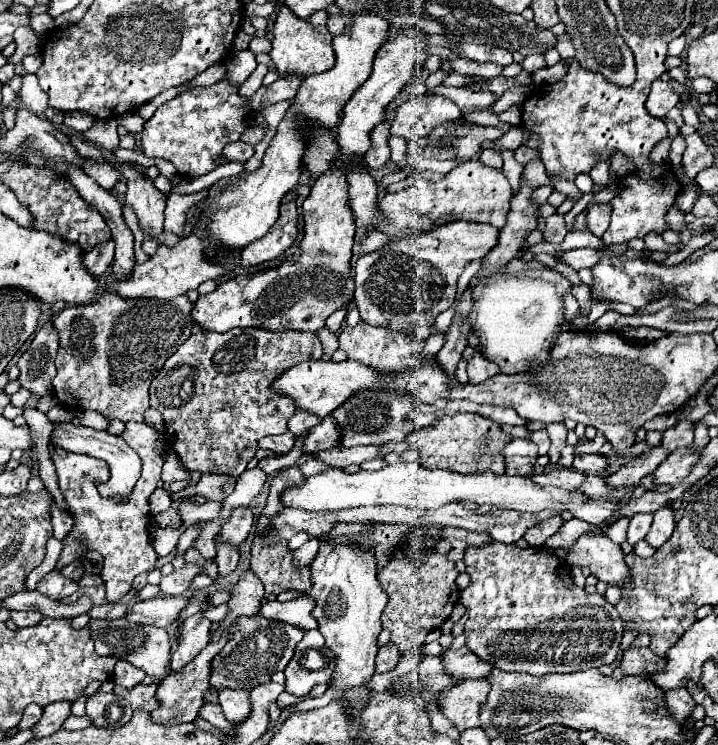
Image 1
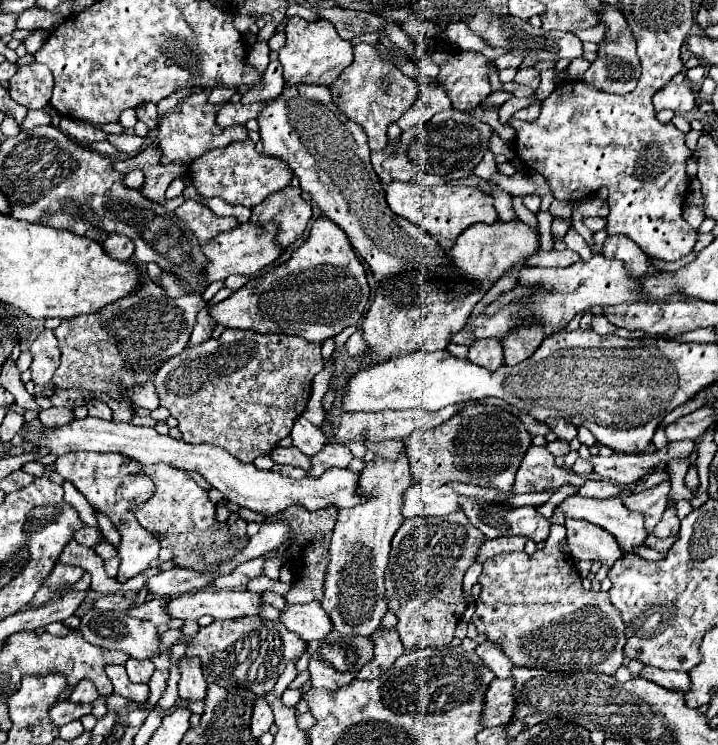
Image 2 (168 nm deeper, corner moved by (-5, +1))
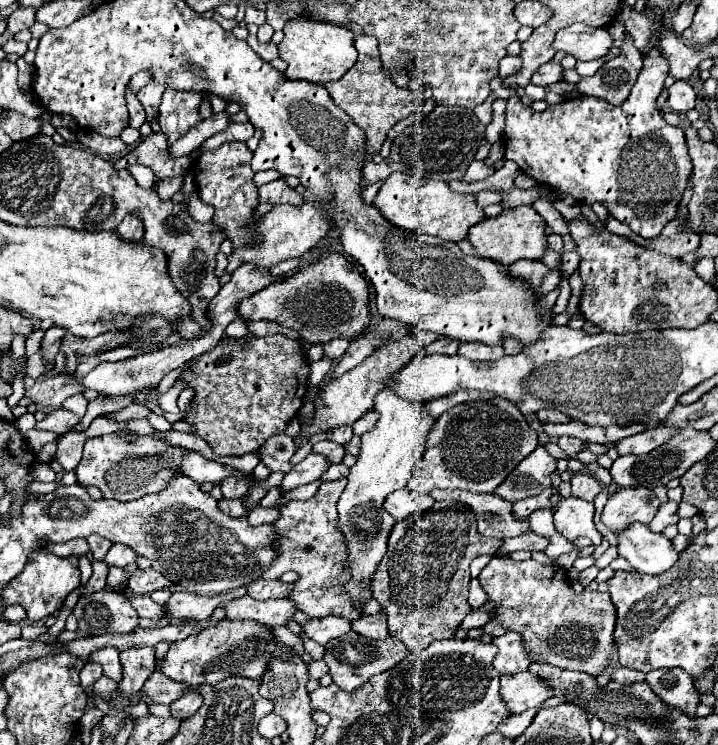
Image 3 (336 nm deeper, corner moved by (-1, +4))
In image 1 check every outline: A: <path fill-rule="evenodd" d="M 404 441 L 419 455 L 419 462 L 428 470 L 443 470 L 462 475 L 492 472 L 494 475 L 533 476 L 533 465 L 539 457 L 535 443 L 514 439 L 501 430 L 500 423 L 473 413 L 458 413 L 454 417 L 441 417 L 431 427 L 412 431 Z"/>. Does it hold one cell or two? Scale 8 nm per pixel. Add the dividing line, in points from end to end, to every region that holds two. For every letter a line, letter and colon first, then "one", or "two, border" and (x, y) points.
A: two, border (513, 439), (503, 448), (505, 473)

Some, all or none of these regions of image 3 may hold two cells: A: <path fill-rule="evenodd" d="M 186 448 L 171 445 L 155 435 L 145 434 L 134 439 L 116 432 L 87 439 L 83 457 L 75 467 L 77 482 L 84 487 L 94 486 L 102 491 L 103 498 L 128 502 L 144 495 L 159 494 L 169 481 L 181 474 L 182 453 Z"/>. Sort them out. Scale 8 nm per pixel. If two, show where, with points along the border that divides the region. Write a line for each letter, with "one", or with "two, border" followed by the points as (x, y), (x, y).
A: one

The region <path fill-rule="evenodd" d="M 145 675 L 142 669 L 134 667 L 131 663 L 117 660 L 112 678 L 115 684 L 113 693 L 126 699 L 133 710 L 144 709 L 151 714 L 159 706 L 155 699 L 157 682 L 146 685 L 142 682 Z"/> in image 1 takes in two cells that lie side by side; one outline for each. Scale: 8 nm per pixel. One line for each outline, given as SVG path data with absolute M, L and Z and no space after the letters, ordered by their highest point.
M117 660L112 681L123 688L135 687L144 680L145 672L127 661Z
M157 682L153 684L138 683L135 687L123 688L114 685L113 693L119 695L120 698L126 699L130 703L131 708L144 709L149 714L154 712L154 709L159 706L157 699L155 699Z

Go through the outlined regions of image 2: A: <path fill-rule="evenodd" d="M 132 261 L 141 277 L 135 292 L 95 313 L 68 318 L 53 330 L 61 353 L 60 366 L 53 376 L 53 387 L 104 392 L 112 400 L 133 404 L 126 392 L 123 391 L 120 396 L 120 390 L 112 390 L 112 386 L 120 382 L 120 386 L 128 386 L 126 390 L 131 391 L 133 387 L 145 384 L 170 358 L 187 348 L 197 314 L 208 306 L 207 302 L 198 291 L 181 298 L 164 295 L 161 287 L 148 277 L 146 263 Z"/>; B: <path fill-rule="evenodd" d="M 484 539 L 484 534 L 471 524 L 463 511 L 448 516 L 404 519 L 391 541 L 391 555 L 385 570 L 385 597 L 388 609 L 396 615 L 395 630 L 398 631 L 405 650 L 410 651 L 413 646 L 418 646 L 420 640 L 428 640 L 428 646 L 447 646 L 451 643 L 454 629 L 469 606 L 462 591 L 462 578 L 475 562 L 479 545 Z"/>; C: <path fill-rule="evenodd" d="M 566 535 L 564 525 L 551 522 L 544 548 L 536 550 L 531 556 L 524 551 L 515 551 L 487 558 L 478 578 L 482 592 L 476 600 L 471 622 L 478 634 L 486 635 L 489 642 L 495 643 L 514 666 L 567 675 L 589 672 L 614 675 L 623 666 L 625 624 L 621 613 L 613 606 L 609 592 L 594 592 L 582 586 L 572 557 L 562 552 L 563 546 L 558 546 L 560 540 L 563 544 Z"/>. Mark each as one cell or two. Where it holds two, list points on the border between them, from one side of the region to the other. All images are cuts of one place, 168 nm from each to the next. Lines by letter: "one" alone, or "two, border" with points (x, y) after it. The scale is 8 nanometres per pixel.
A: one
B: one
C: one

